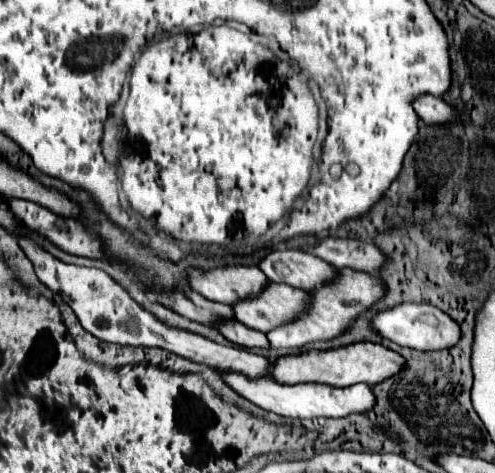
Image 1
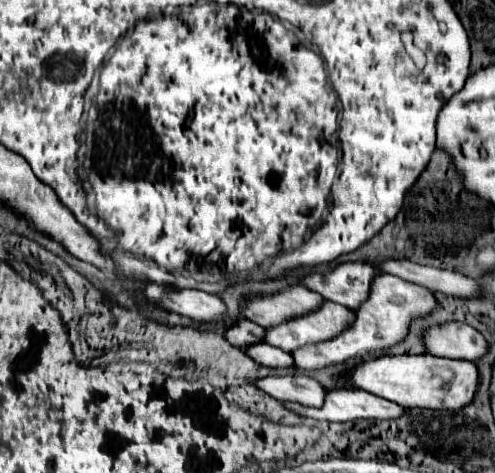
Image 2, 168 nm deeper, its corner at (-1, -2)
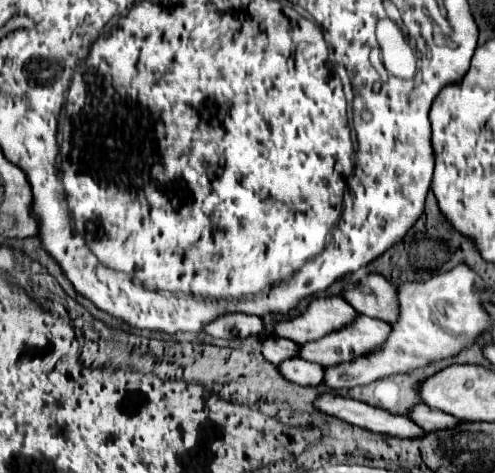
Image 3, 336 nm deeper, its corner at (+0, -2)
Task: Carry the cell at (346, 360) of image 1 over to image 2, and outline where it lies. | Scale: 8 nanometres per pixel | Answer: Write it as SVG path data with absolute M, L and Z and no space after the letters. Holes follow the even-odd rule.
M384 354L374 360L366 360L360 366L348 370L344 378L354 386L370 394L392 400L400 406L422 406L422 408L444 408L458 410L472 402L478 388L478 370L474 362L438 358L432 354Z

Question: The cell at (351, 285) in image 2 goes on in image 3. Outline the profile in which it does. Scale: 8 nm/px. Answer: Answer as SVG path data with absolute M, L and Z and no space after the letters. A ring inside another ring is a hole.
M369 274L361 278L361 282L353 288L345 288L343 298L361 314L371 318L385 320L389 324L397 322L399 318L399 302L397 302L397 288L381 278L379 274Z

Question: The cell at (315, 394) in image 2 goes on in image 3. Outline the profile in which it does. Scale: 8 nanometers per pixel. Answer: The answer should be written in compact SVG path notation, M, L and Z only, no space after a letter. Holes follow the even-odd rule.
M323 394L317 400L317 408L323 410L325 414L333 414L349 424L355 424L355 426L361 426L361 428L367 428L367 430L379 432L379 434L389 434L389 436L397 436L397 438L411 438L411 440L415 440L415 438L421 440L427 434L409 416L389 414L381 408L373 408L365 402L351 400L351 398Z

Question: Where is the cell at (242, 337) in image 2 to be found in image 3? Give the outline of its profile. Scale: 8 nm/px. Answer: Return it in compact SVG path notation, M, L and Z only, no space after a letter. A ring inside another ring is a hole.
M269 336L269 338L261 340L261 354L273 364L281 364L285 358L297 358L299 346L293 340Z

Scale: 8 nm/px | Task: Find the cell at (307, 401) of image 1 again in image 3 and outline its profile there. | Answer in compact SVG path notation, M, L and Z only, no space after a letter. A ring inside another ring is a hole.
M425 404L415 406L411 410L409 418L413 418L427 432L433 432L433 430L451 430L451 428L457 428L457 426L463 424L463 420L457 420L457 416L445 414L443 410L437 410L437 408L429 408Z

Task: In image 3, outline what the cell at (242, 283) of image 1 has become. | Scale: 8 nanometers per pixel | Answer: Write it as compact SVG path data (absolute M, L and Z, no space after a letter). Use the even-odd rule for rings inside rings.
M317 298L301 316L277 324L277 336L289 338L297 344L315 342L317 338L323 338L323 334L349 326L357 314L359 312L343 298Z

